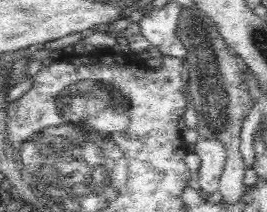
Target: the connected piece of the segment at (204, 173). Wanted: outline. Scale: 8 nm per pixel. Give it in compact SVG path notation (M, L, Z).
M199 139L195 143L195 153L201 159L197 172L200 191L211 195L219 189L219 176L225 159L223 146L213 140Z

